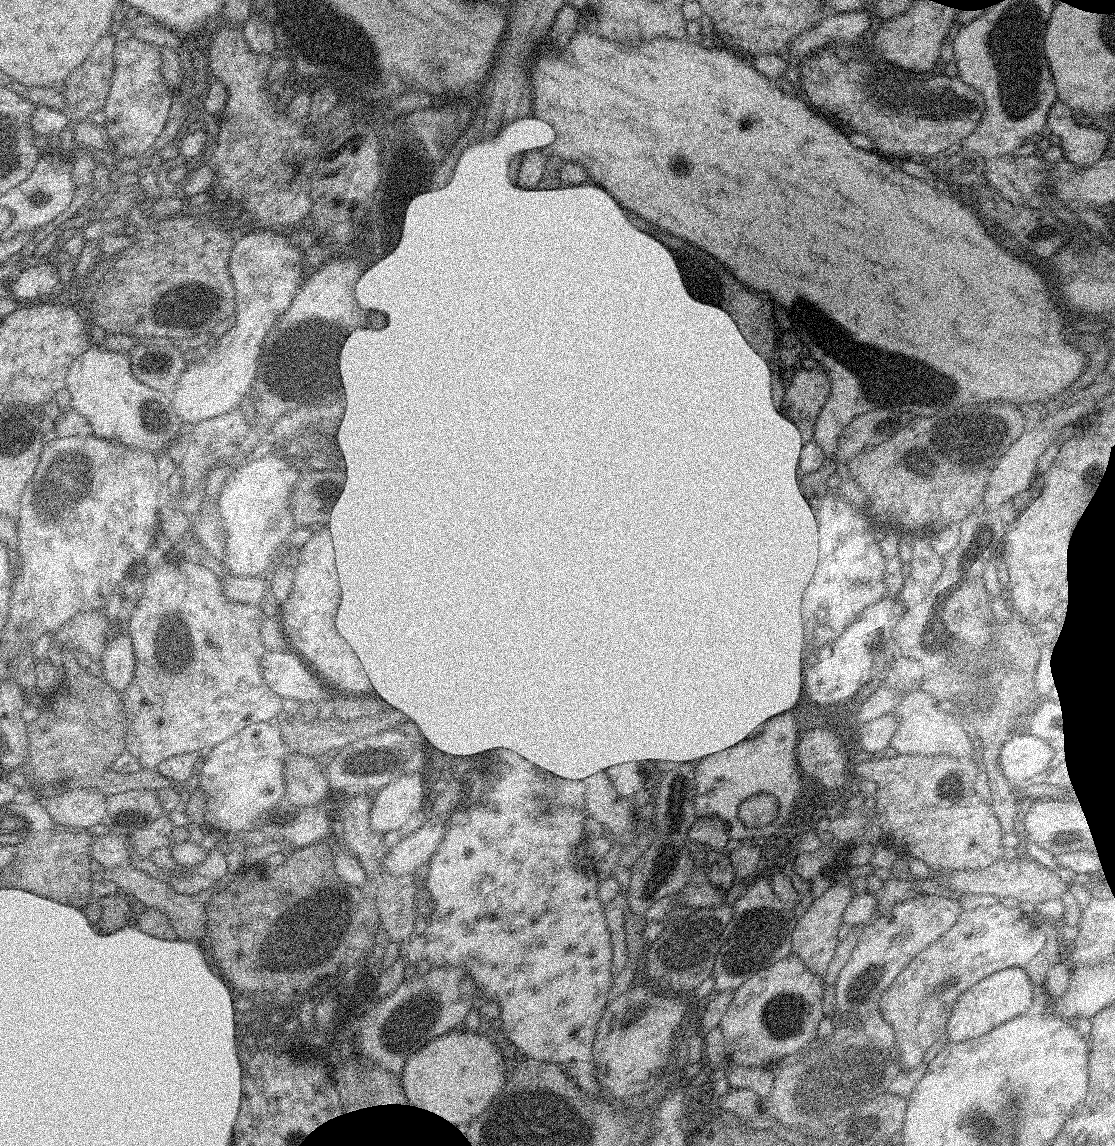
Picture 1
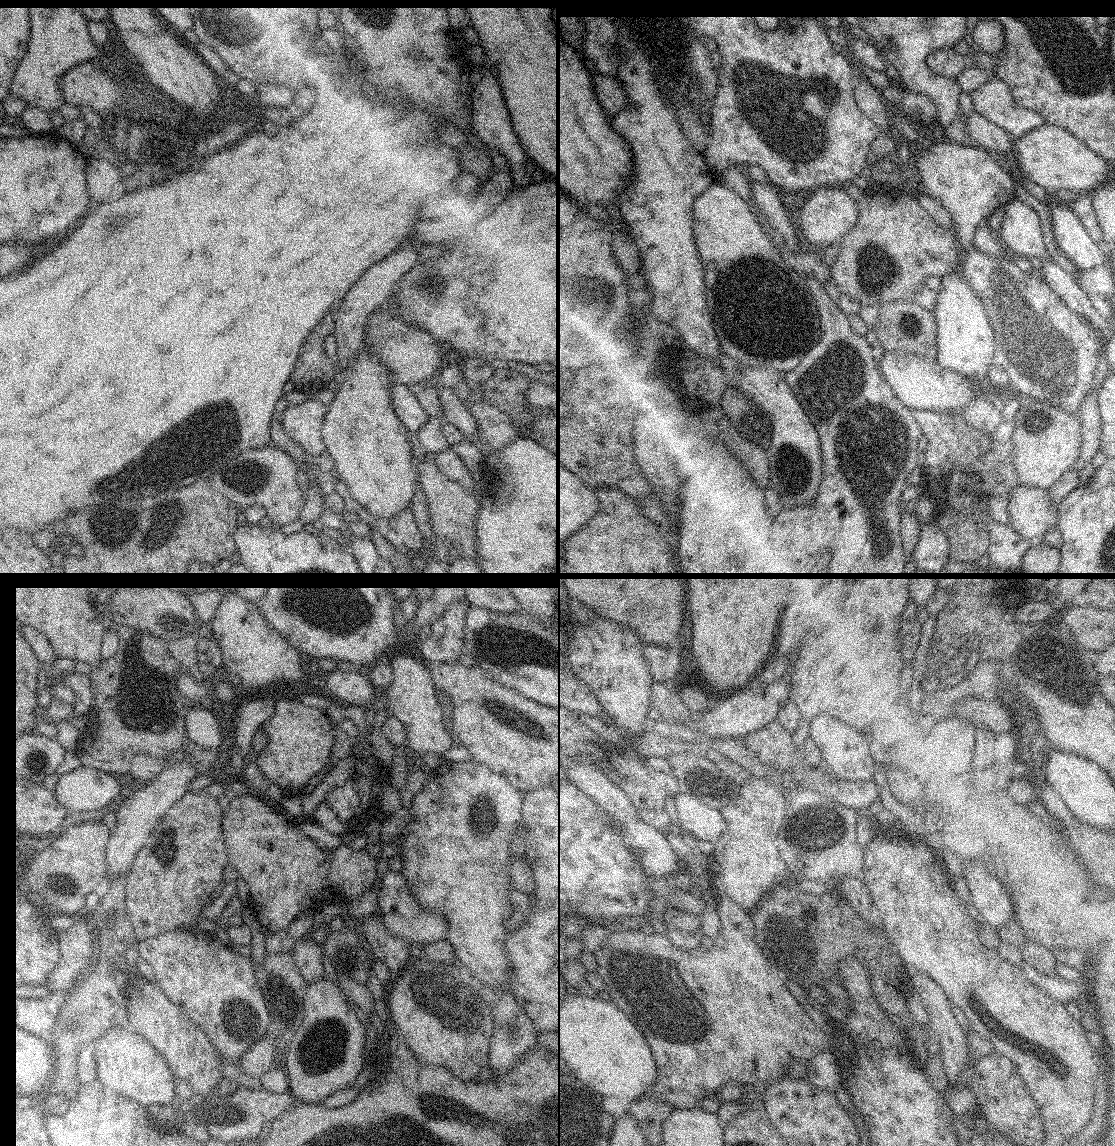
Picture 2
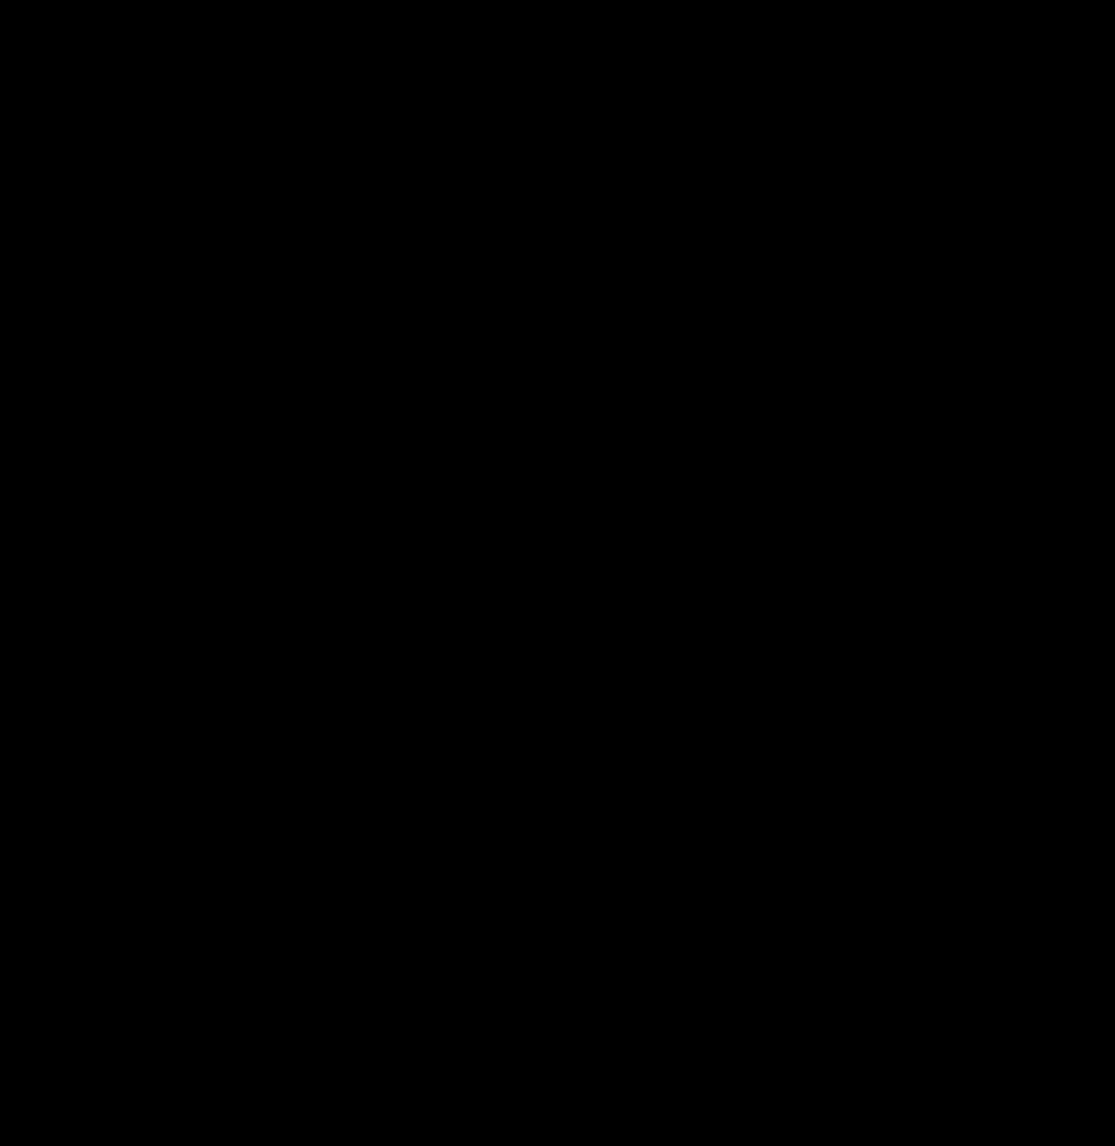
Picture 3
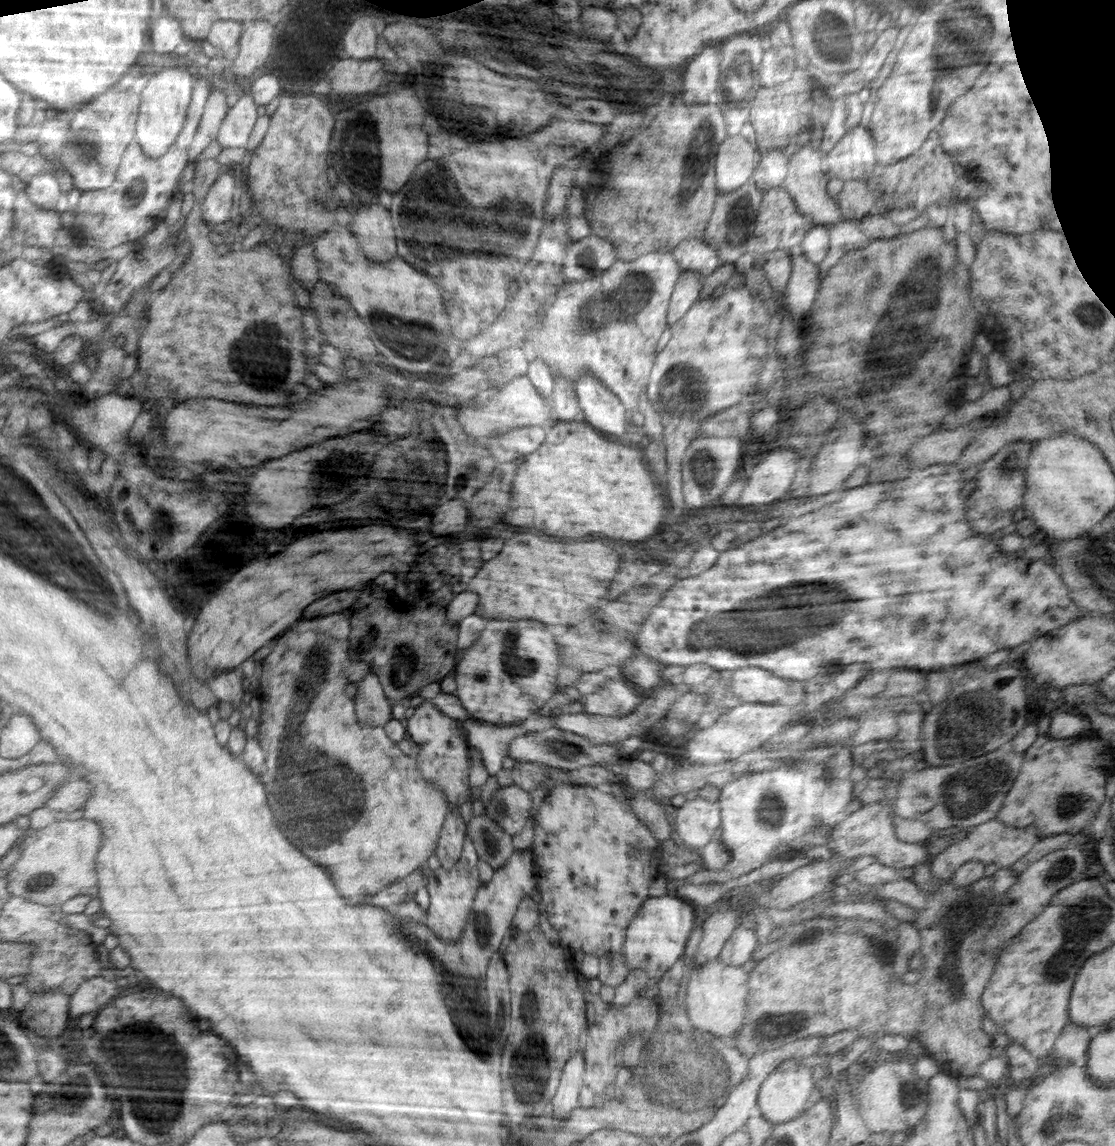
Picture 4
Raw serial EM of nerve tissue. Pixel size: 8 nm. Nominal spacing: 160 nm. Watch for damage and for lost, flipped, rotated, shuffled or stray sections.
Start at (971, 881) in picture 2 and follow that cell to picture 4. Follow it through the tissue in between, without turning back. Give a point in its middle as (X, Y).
(905, 189)

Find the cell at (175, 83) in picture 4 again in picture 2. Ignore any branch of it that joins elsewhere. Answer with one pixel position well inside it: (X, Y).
(1054, 158)

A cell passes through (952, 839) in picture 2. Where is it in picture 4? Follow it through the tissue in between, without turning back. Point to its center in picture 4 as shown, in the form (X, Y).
(771, 170)

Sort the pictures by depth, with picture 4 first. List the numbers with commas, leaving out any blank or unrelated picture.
4, 1, 2

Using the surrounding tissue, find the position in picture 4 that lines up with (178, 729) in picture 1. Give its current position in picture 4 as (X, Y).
(646, 310)

